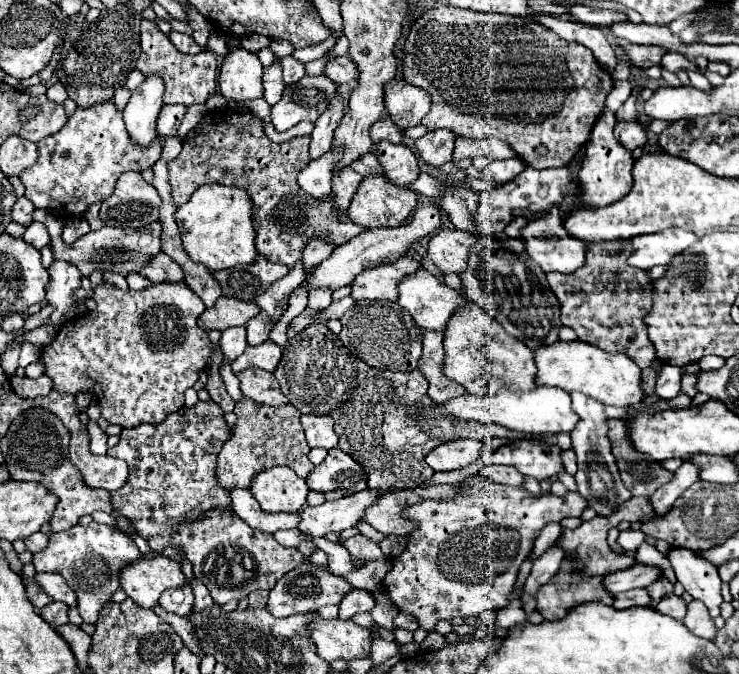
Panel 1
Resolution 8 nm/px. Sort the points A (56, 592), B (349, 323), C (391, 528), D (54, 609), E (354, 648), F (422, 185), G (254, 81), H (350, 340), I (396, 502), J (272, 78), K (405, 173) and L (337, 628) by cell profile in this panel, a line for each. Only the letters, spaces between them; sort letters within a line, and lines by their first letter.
A
B H
C I
D
E L
F
G
J
K

